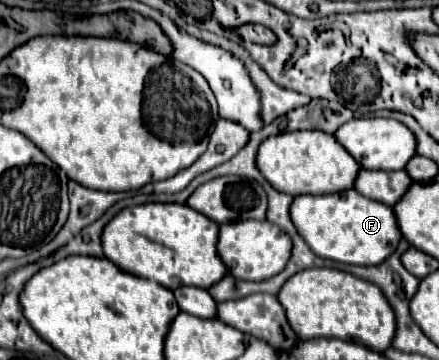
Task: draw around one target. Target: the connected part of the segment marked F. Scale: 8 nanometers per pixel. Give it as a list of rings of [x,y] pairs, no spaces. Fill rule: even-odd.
[[[346,189],[332,195],[298,195],[290,211],[302,239],[316,255],[324,259],[350,265],[380,265],[396,251],[402,239],[394,209],[360,195],[356,189]]]

